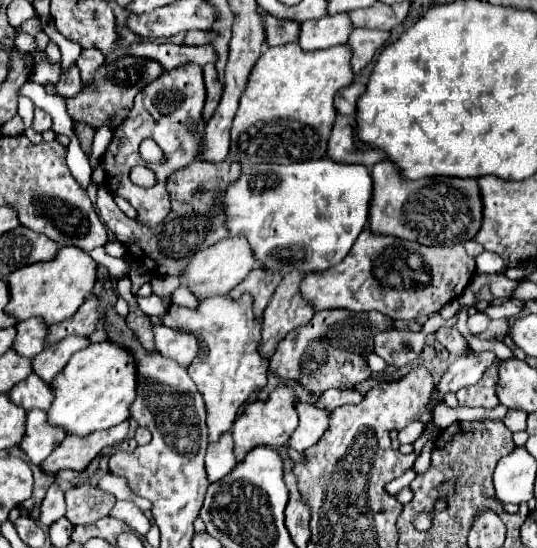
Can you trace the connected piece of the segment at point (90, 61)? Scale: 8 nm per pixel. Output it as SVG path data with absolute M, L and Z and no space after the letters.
M90 47L90 49L84 49L84 51L80 53L76 65L78 65L80 73L82 73L82 83L84 83L84 85L92 81L96 69L98 69L102 63L104 63L104 55L100 53L100 49Z

